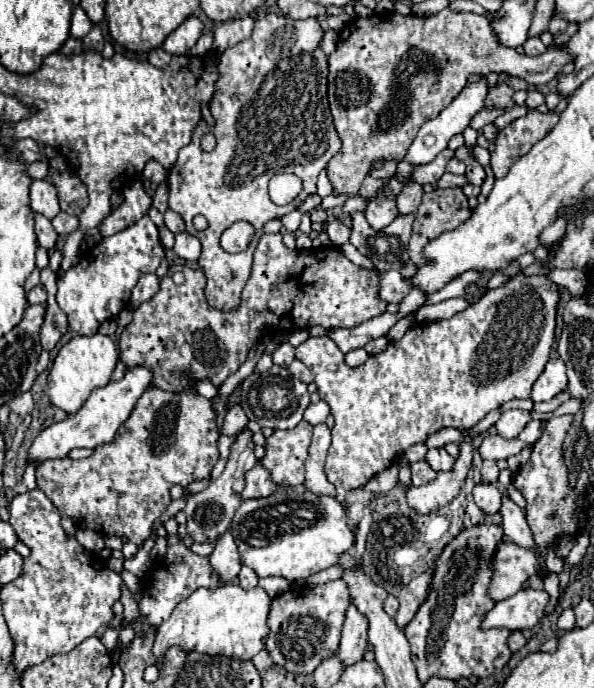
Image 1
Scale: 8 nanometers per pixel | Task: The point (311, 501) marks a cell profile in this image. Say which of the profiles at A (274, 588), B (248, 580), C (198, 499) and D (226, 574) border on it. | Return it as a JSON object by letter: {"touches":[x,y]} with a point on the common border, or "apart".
{"A":{"touches":[278,575]},"B":{"touches":[252,568]},"C":{"touches":[233,514]},"D":{"touches":[236,547]}}

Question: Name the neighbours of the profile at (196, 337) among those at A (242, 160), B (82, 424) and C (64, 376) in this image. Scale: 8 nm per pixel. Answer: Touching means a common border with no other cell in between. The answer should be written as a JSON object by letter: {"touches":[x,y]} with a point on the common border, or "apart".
{"A":{"touches":[243,286]},"B":{"touches":[145,367]},"C":{"touches":[118,350]}}

